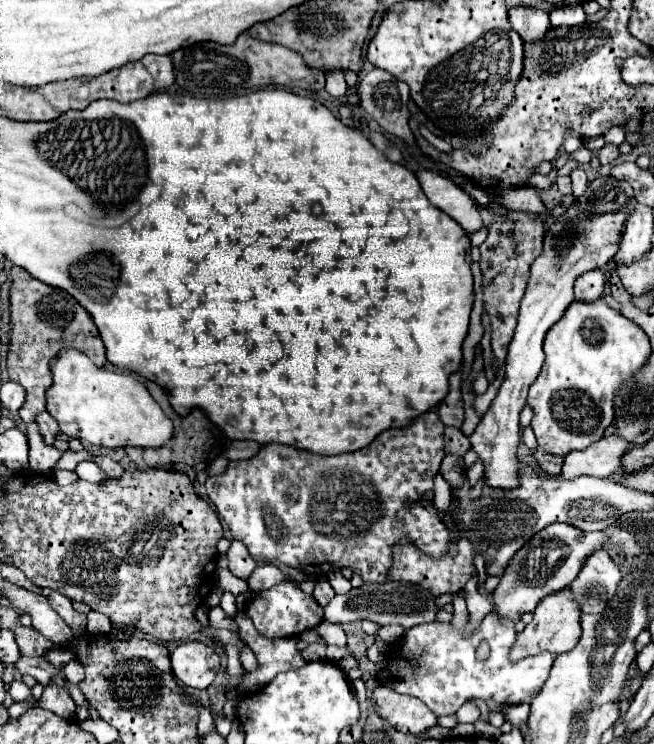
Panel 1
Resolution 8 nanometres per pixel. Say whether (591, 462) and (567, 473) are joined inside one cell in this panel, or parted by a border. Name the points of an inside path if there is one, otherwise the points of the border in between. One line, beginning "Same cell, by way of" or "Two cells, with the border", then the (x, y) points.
Same cell, by way of (580, 462)

